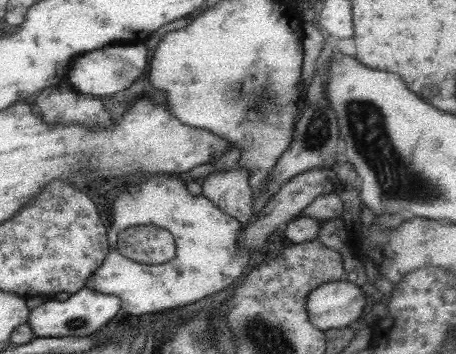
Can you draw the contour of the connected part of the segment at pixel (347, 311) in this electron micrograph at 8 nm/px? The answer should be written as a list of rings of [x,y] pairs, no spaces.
[[[335,281],[316,287],[307,295],[305,310],[311,325],[325,330],[344,328],[356,321],[366,305],[364,293],[348,283]]]

